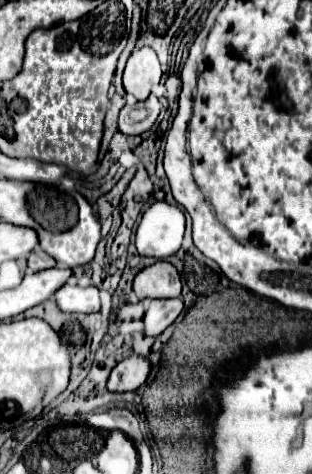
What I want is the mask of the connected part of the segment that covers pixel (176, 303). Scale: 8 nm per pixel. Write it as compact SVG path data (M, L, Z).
M154 299L150 301L150 307L144 313L144 335L146 337L158 337L168 325L176 321L176 317L182 313L184 303L182 299Z

